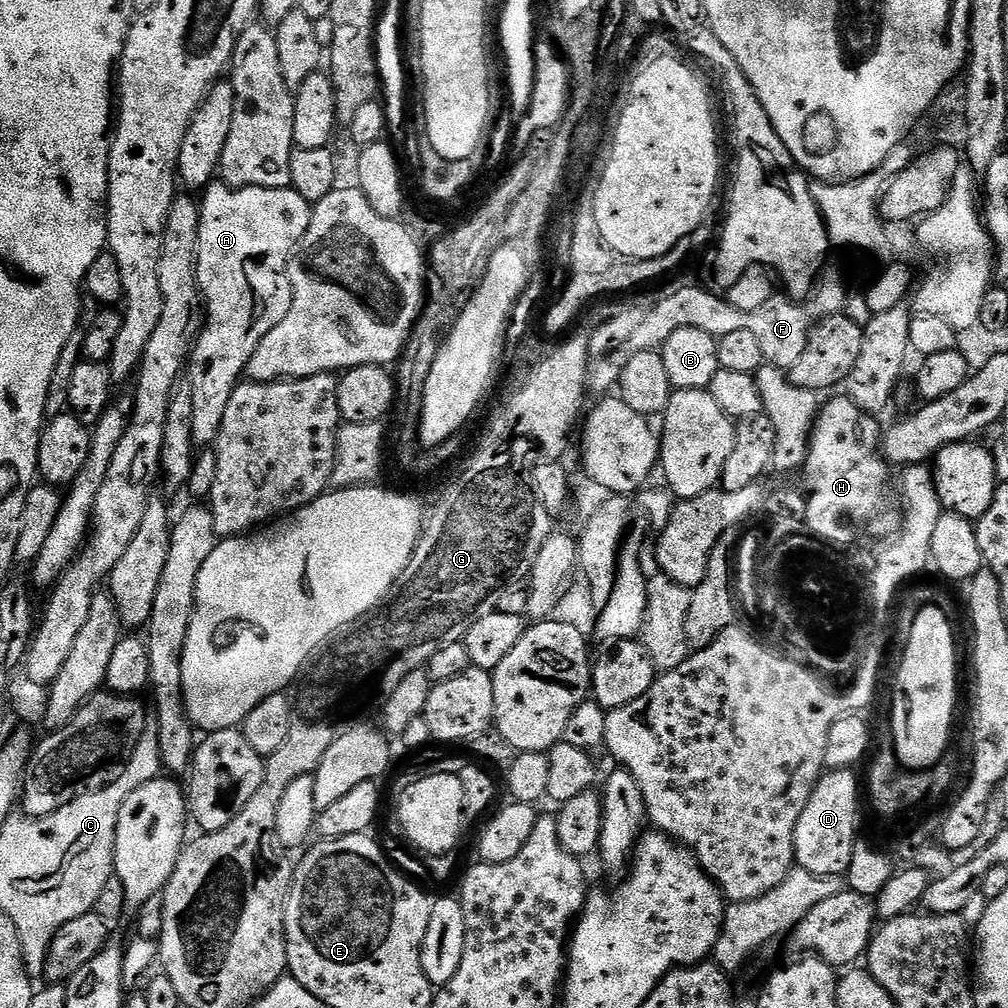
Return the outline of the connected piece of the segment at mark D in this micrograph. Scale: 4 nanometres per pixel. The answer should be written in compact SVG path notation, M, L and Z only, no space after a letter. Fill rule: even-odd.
M834 768L825 771L820 781L810 794L810 802L806 802L806 810L802 810L802 818L798 818L798 826L794 830L795 863L805 868L810 874L819 876L844 876L847 873L854 846L858 842L856 827L860 824L860 800L862 804L862 784L856 781L852 768Z

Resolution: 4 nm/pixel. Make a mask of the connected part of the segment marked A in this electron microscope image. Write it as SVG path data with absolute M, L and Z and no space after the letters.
M213 182L203 189L202 196L204 200L199 201L200 205L200 229L198 230L198 246L196 247L196 277L200 283L200 295L202 303L206 309L206 319L199 338L196 339L196 346L192 350L192 355L186 361L186 378L194 390L194 422L192 423L192 443L196 446L215 445L222 418L226 418L226 406L230 403L230 394L234 394L236 385L241 383L242 377L248 371L248 363L254 354L254 350L286 318L290 310L292 301L292 284L288 280L288 262L292 259L294 253L300 247L300 239L306 234L310 226L313 205L302 198L302 194L295 192L293 188L232 188L229 184L223 182Z

